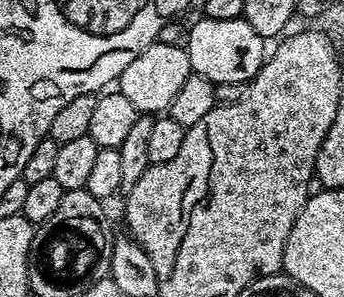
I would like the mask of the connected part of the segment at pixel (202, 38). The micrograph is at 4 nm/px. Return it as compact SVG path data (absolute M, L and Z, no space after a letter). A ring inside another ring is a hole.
M203 16L184 37L184 48L190 56L190 68L207 79L220 83L247 84L260 71L268 56L267 42L242 17L236 19L208 19Z

